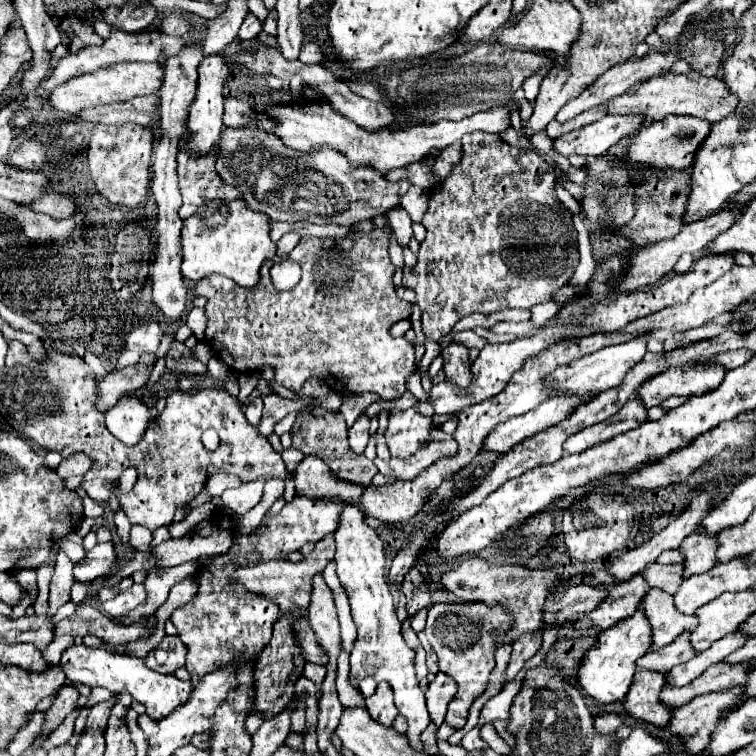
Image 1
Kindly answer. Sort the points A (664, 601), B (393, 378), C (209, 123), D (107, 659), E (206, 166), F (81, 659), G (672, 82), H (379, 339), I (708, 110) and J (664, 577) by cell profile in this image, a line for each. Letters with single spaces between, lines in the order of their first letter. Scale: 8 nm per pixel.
A
B H
C
D F
E
G I
J

